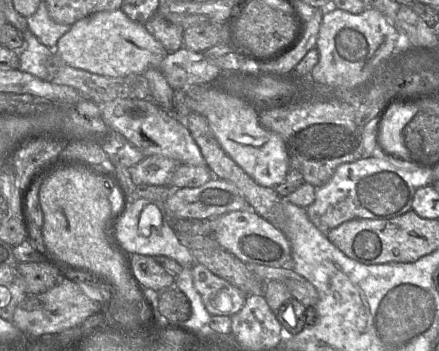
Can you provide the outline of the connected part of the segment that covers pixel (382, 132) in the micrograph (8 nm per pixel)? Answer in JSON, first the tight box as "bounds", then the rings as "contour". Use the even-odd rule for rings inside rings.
{"bounds":[379,104,420,159],"contour":[[[420,104],[391,106],[379,127],[379,142],[386,154],[411,159],[411,153],[402,143],[402,130],[420,111]]]}

